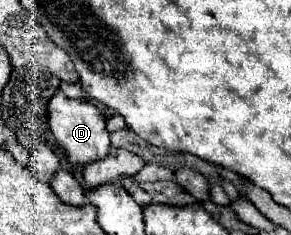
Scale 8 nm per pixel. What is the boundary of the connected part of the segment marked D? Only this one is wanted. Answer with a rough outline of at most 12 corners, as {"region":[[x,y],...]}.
{"region":[[63,92],[49,100],[49,128],[73,166],[109,156],[107,120]]}

